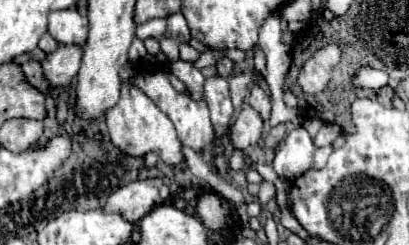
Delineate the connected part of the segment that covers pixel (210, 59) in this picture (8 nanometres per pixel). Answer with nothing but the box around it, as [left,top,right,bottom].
[194,51,226,69]

